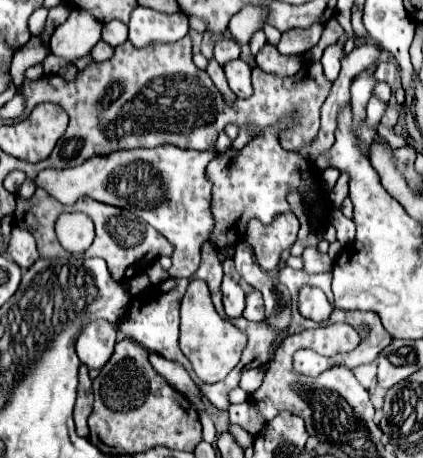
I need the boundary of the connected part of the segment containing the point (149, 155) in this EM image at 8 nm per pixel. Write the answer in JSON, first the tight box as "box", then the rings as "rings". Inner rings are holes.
{"box":[33,145,215,277],"rings":[[[175,145],[115,151],[105,157],[93,157],[79,167],[45,169],[33,179],[33,183],[63,205],[73,205],[79,197],[91,197],[137,213],[175,247],[171,255],[173,265],[167,271],[169,277],[191,277],[201,261],[201,245],[209,241],[209,229],[213,227],[213,213],[209,213],[211,185],[205,175],[213,157],[215,151],[181,149]],[[151,171],[161,179],[163,193],[151,193]]]}

